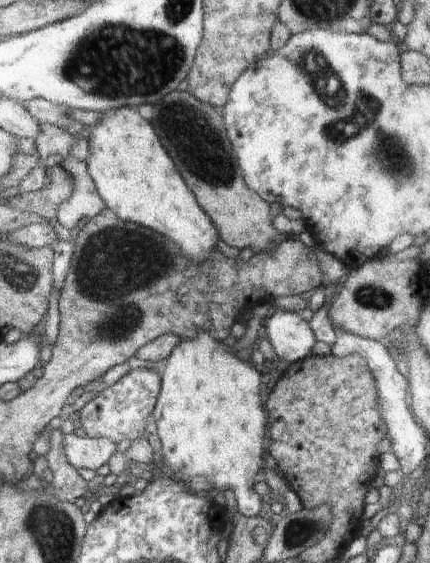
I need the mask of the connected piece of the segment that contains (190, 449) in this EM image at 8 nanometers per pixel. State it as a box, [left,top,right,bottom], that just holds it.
[151,332,269,516]

